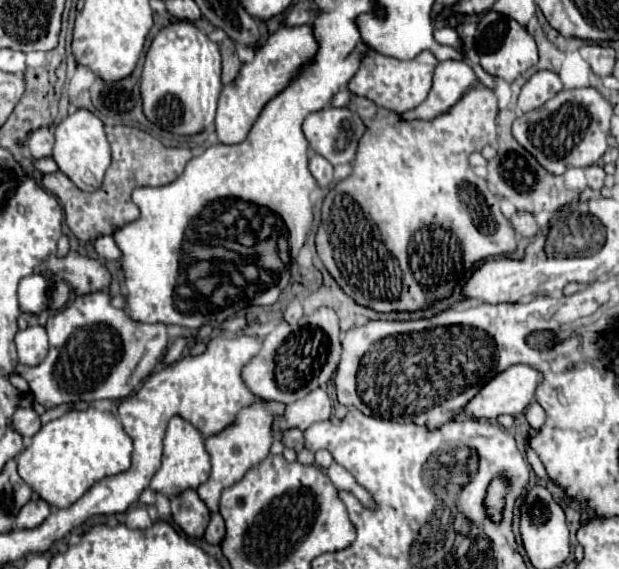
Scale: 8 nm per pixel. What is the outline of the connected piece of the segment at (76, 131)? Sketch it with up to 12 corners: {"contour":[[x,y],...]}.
{"contour":[[79,109],[55,127],[53,159],[95,191],[111,163],[103,123]]}

